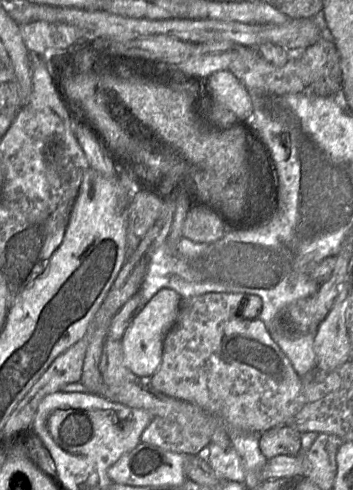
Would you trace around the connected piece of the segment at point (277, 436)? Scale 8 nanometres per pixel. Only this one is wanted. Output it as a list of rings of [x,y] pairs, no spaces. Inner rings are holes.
[[[280,425],[259,434],[259,447],[262,454],[271,459],[279,455],[301,456],[301,435],[288,425]]]

